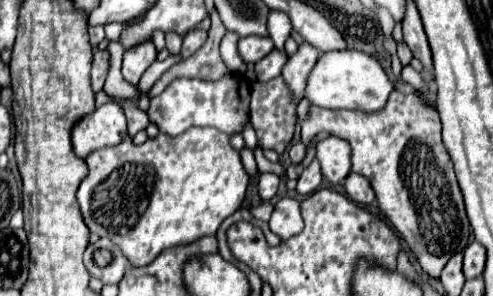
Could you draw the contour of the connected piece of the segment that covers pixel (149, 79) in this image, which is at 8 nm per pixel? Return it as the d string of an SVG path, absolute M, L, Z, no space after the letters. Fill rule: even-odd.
M169 55L164 61L156 60L143 74L137 85L138 90L145 94L150 90L151 86L174 64L180 62L182 57L178 55Z

